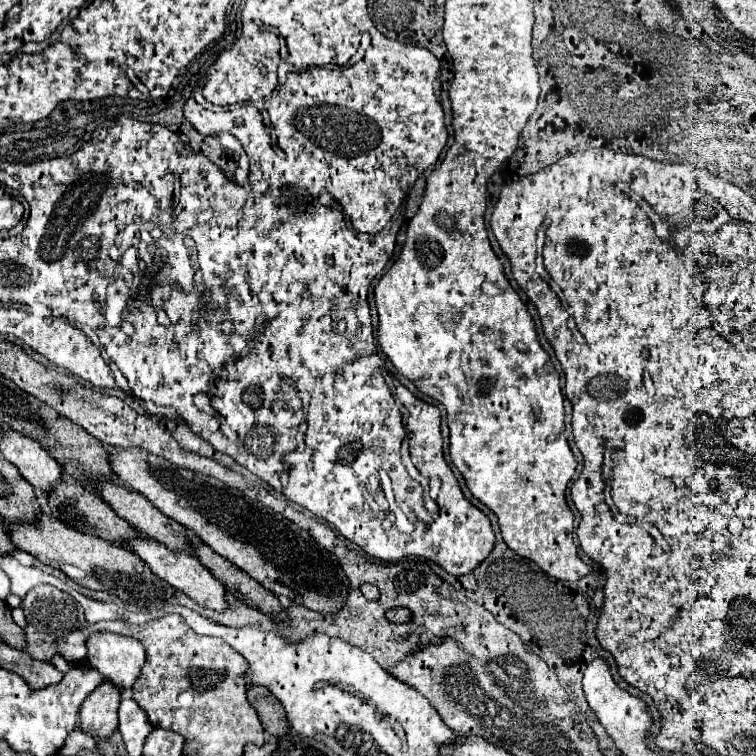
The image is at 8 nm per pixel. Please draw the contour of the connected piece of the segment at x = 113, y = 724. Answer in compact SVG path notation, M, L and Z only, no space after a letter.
M111 682L97 686L79 708L79 730L95 740L107 740L117 730L119 688Z

